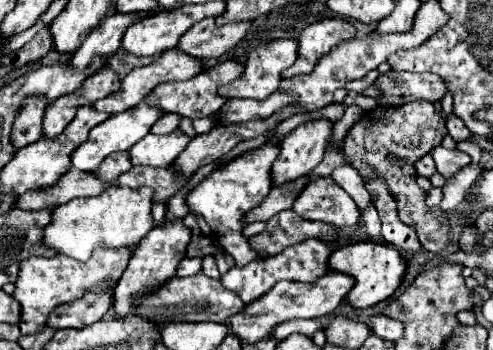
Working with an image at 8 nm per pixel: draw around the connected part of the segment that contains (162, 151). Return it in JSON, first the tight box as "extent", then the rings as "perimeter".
{"extent":[130,128,192,168],"perimeter":[[[176,128],[166,136],[148,134],[130,148],[132,164],[154,166],[154,168],[170,166],[186,150],[186,144],[190,144],[190,140],[192,138],[184,134],[180,128]]]}

